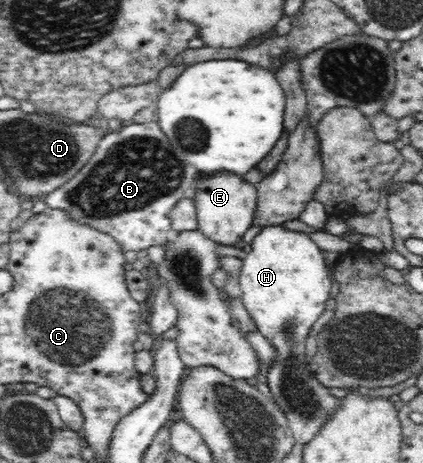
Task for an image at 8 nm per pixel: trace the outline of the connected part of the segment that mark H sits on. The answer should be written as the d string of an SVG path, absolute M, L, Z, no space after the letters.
M268 225L261 230L251 242L252 250L243 259L240 272L241 301L257 324L257 330L276 348L276 360L268 367L267 386L272 392L273 400L284 412L296 443L308 444L318 432L328 416L332 414L339 398L334 397L328 389L307 372L306 338L312 324L324 314L326 302L335 291L335 283L328 273L324 262L324 251L304 232L288 232L282 226Z

